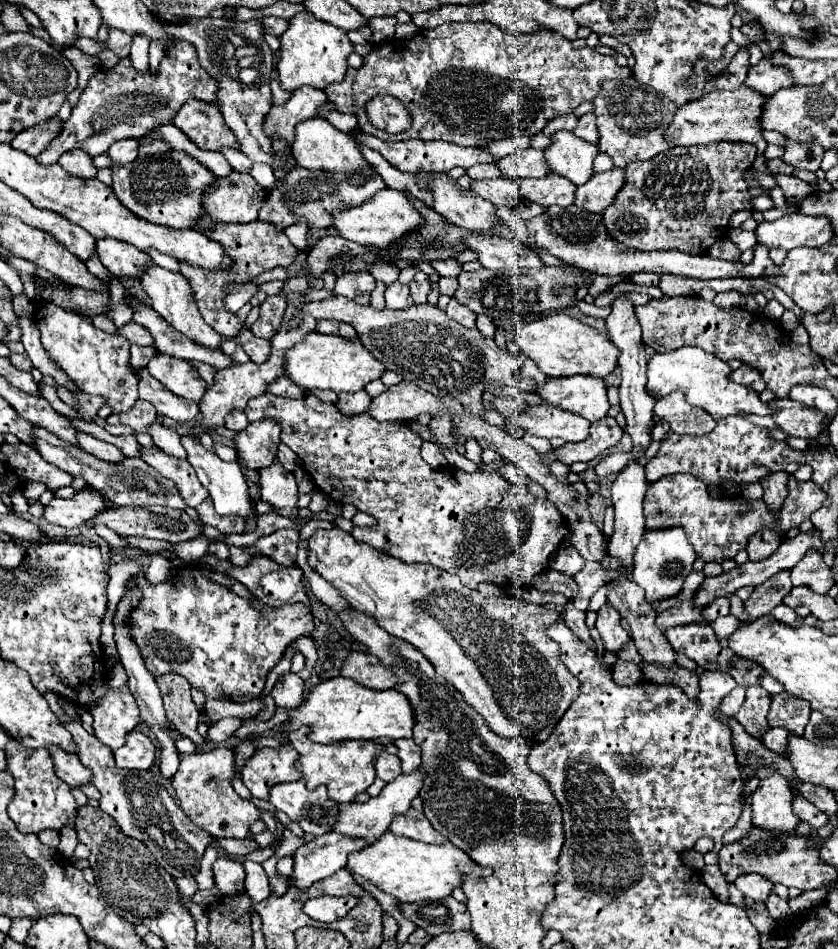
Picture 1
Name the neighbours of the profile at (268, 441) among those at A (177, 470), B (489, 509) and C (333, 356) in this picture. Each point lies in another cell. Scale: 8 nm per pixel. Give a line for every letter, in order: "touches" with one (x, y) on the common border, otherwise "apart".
A: apart
B: touches (271, 419)
C: apart

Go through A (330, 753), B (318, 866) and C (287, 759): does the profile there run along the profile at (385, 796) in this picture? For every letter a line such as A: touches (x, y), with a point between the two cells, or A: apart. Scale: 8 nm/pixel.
A: touches (347, 802)
B: touches (351, 836)
C: apart

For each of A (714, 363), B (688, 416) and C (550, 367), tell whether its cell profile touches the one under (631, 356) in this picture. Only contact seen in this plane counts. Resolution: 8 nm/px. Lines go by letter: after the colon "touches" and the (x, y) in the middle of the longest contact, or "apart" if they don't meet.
A: touches (646, 375)
B: touches (653, 408)
C: touches (616, 346)

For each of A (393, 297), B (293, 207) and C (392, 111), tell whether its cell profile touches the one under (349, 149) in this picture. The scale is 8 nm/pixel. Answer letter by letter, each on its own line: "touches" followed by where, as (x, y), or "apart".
A: apart
B: touches (338, 172)
C: apart

